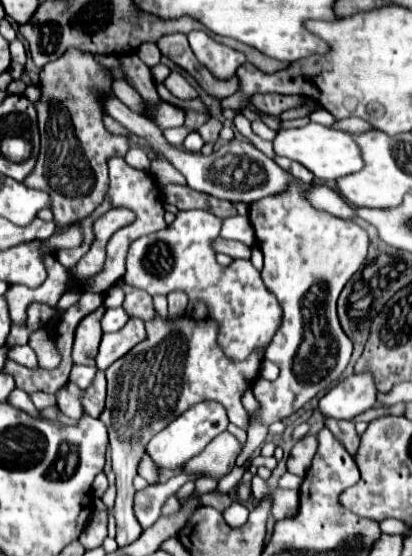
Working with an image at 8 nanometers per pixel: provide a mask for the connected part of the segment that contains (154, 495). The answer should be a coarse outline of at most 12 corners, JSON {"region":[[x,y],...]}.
{"region":[[185,470],[167,482],[147,486],[135,494],[135,516],[143,528],[161,518],[169,496],[187,480]]}

